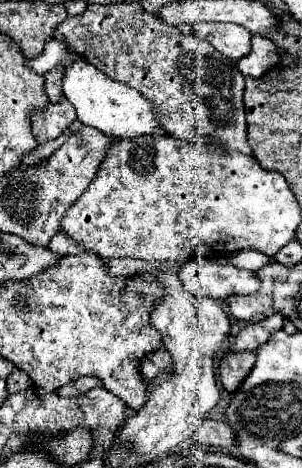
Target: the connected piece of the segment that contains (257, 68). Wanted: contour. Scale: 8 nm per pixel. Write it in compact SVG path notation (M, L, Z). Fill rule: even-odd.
M254 36L252 38L252 56L246 60L238 60L238 70L244 76L250 78L260 78L266 70L270 70L274 64L278 64L278 56L274 56L274 52L270 52L272 40L264 38L264 36Z

